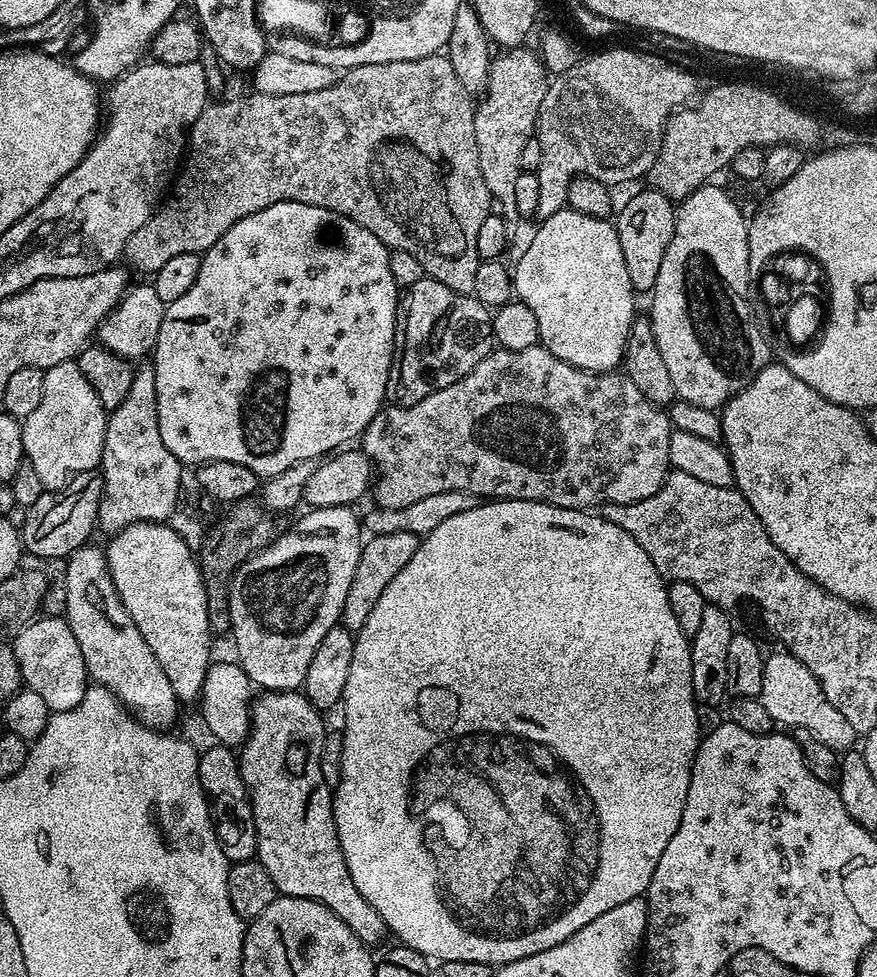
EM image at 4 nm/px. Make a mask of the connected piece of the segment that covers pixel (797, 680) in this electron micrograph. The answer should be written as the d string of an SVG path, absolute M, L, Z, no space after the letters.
M779 651L772 655L769 653L763 666L762 688L758 698L766 707L766 712L779 725L782 723L793 729L809 730L811 736L827 748L837 752L849 751L855 745L858 733L850 722L831 706L817 679L810 674L809 668L792 653Z

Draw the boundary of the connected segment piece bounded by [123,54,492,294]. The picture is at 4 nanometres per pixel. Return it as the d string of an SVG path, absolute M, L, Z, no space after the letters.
M437 54L417 60L382 62L349 68L338 82L334 82L334 86L326 90L313 90L311 94L262 94L255 90L249 93L249 96L240 96L237 100L224 100L221 104L209 103L208 107L202 110L202 114L198 114L187 137L186 155L171 185L170 195L157 207L146 226L134 230L130 242L126 242L123 259L129 269L137 268L140 272L154 274L169 258L174 258L177 254L203 254L210 246L214 246L214 242L218 242L218 238L222 238L222 234L226 234L226 230L230 230L230 226L234 226L242 218L258 214L258 210L266 210L266 206L289 200L325 208L358 222L358 226L373 232L390 250L406 250L406 254L414 254L414 258L422 262L425 277L442 282L442 286L450 286L450 290L455 292L472 293L474 274L478 274L481 262L478 254L478 226L482 226L482 222L486 222L490 215L492 196L487 192L479 165L478 142L475 141L474 100L458 80L447 55Z

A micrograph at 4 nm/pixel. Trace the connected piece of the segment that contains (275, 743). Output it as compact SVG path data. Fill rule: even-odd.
M264 690L253 699L250 707L252 720L248 723L248 736L238 748L238 763L248 788L248 797L252 799L252 817L258 834L256 856L260 864L266 866L270 878L274 878L274 886L279 895L310 898L324 904L334 914L338 914L338 918L342 918L350 930L354 930L363 944L376 946L383 936L389 935L389 930L382 914L378 914L378 910L374 910L374 906L370 906L366 898L358 894L358 886L354 886L350 878L350 870L338 842L338 830L332 813L334 792L326 786L326 768L320 765L320 743L324 740L321 713L299 691Z

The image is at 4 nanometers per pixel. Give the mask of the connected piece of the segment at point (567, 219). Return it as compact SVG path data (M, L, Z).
M567 206L543 220L536 229L530 250L514 264L514 292L526 306L530 306L530 310L534 310L534 318L538 318L540 344L555 356L588 372L610 372L621 367L630 326L637 315L637 297L630 274L626 274L618 234L608 220L578 214Z

